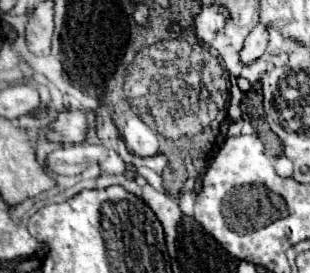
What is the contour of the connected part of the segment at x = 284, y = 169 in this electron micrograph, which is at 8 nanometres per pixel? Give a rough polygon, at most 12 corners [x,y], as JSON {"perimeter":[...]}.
{"perimeter":[[284,154],[276,158],[278,176],[292,176],[292,160]]}

